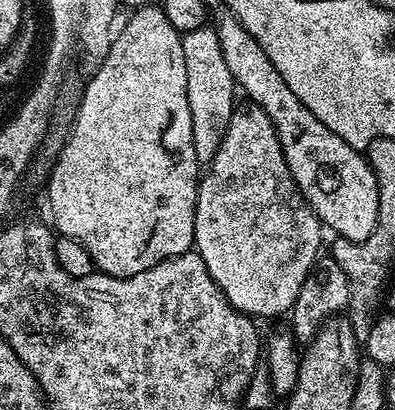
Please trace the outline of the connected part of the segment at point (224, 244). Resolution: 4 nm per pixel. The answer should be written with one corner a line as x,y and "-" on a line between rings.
256,104
236,107
229,118
219,149
206,165
199,182
195,203
194,251
205,262
205,270
221,294
238,312
252,318
290,313
293,302
321,255
325,225
299,193
289,174
277,130
265,110

